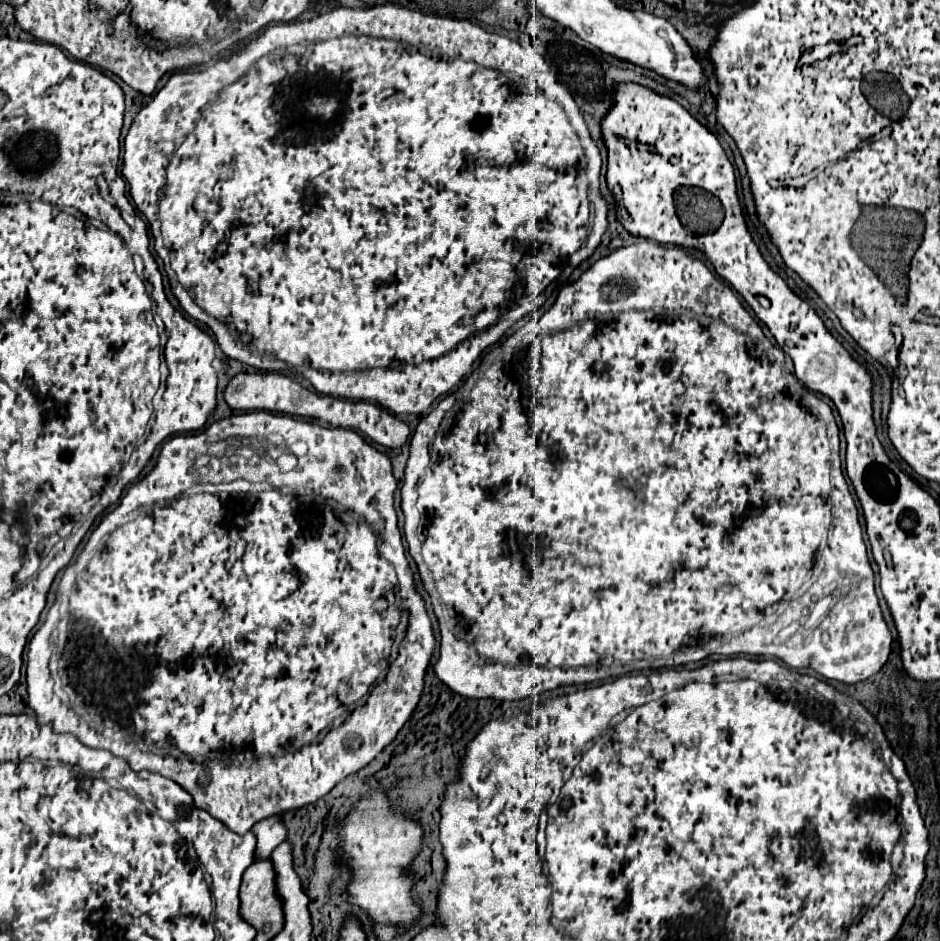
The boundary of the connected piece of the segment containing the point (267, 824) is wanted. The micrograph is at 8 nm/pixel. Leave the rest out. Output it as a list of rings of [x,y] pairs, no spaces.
[[[267,817],[265,821],[259,821],[253,827],[253,833],[257,835],[257,857],[269,857],[273,853],[273,849],[285,841],[287,837],[287,827],[281,821],[281,817]]]

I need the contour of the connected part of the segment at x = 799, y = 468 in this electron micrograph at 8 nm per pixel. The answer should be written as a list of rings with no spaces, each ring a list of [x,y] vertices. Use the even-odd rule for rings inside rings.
[[[641,241],[635,245],[627,245],[621,247],[617,251],[613,251],[607,257],[601,257],[597,263],[593,263],[577,281],[565,285],[555,303],[551,305],[549,311],[545,311],[541,315],[539,321],[527,321],[521,329],[517,329],[513,335],[509,335],[499,347],[495,347],[493,351],[489,351],[479,367],[467,377],[467,381],[453,391],[451,395],[443,397],[439,401],[439,405],[419,421],[419,425],[415,427],[415,433],[411,437],[411,445],[409,445],[409,461],[404,471],[404,480],[401,488],[401,508],[405,516],[403,533],[408,543],[408,553],[415,559],[417,569],[419,569],[419,577],[423,581],[425,591],[431,597],[431,605],[433,611],[439,619],[439,627],[441,627],[441,647],[439,647],[439,661],[433,665],[437,677],[455,693],[463,695],[463,697],[475,697],[475,699],[483,699],[483,697],[491,697],[491,699],[501,699],[501,701],[511,701],[511,699],[525,699],[531,695],[539,695],[543,691],[555,689],[559,685],[569,685],[569,683],[591,683],[597,679],[609,679],[609,677],[619,677],[621,675],[621,667],[633,665],[637,663],[637,671],[639,669],[661,669],[661,667],[677,667],[677,665],[685,665],[685,663],[693,663],[693,661],[701,661],[709,655],[737,655],[737,653],[747,653],[747,655],[771,655],[771,657],[779,657],[781,661],[785,661],[789,667],[811,667],[817,673],[821,673],[827,679],[835,679],[847,685],[859,683],[871,675],[875,675],[887,661],[889,651],[891,651],[891,633],[887,629],[887,623],[883,619],[883,613],[879,609],[879,601],[873,589],[873,569],[869,565],[867,559],[867,549],[863,543],[863,531],[859,525],[859,515],[857,515],[857,507],[855,501],[849,493],[847,481],[843,473],[841,473],[841,463],[839,463],[839,427],[835,423],[833,411],[831,407],[821,401],[817,395],[795,395],[789,393],[791,385],[789,379],[783,373],[783,367],[779,365],[779,361],[775,359],[775,355],[779,355],[779,349],[775,345],[771,345],[771,341],[763,335],[761,327],[757,325],[757,321],[747,313],[747,309],[741,305],[741,301],[735,297],[735,293],[719,279],[715,277],[701,259],[685,253],[683,249],[667,249],[663,245],[657,245],[653,241]],[[423,519],[423,545],[421,547],[421,555],[419,551],[409,551],[409,533],[417,533],[419,539],[418,527]],[[822,597],[831,597],[831,603],[827,605],[825,617],[821,619],[821,623],[817,625],[817,633],[803,633],[803,643],[801,645],[779,645],[775,643],[777,633],[785,627],[781,621],[777,621],[781,617],[779,609],[783,609],[783,605],[795,605],[797,611],[801,611],[807,607],[812,607],[814,603]]]

